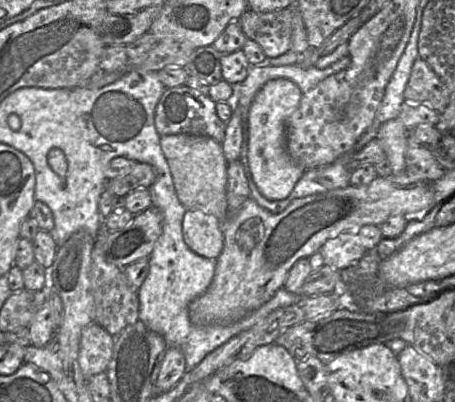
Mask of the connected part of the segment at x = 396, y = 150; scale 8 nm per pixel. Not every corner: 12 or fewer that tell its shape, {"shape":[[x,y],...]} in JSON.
{"shape":[[399,117],[384,122],[376,138],[392,174],[406,169],[409,130]]}

